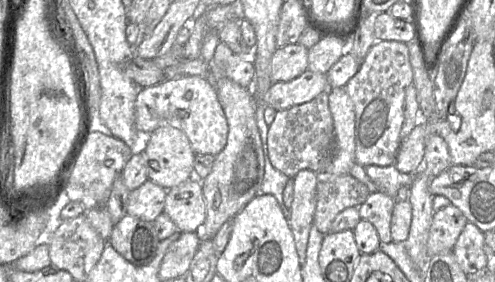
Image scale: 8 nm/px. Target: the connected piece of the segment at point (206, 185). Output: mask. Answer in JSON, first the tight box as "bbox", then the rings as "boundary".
{"bbox":[197,77,264,239],"boundary":[[[227,77],[215,82],[218,100],[228,123],[228,137],[225,147],[215,155],[209,175],[201,180],[206,203],[206,218],[197,230],[199,239],[212,239],[228,219],[232,219],[251,199],[260,192],[264,177],[264,154],[256,121],[257,101],[251,88],[244,88]]]}

